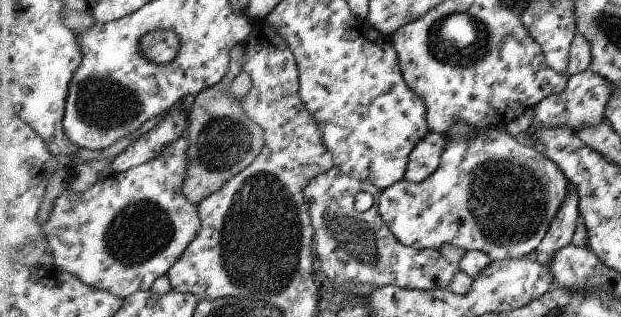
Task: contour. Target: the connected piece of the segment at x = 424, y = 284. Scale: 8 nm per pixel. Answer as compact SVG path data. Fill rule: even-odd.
M331 167L331 170L317 175L315 179L311 179L305 189L305 196L307 203L311 206L311 219L314 219L315 231L317 232L315 234L315 243L317 243L315 251L317 259L321 262L319 267L324 275L333 281L339 283L346 281L370 283L374 288L391 284L401 288L433 290L437 287L439 289L449 287L454 276L459 274L459 264L447 261L439 250L431 248L415 249L403 244L401 240L393 235L377 207L377 205L380 205L381 190L374 184L355 179L354 176L345 175L337 167ZM361 191L368 191L374 197L373 205L365 212L356 211L354 205L355 195Z

